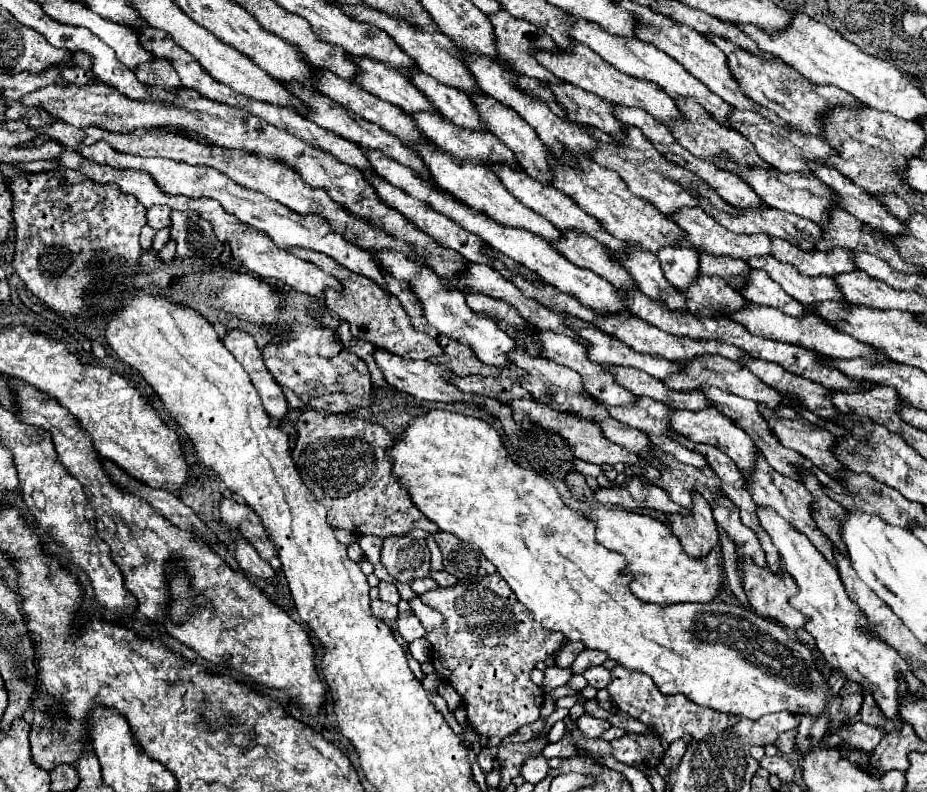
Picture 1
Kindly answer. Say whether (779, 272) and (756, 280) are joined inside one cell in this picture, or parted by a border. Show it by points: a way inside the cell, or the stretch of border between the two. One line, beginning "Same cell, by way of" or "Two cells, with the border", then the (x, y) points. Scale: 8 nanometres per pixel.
Two cells, with the border (750, 269), (765, 271), (775, 283), (778, 283), (783, 288), (787, 295), (796, 299), (796, 302), (801, 303), (801, 305), (804, 305), (805, 309)

